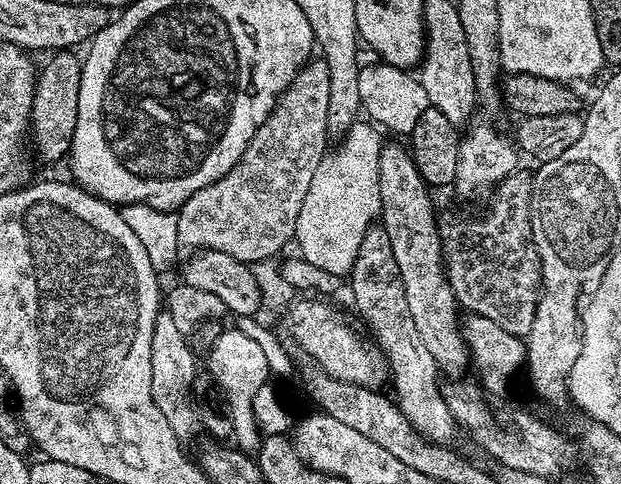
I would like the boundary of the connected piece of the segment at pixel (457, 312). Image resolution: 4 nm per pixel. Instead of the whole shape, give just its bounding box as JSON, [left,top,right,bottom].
[379,144,472,375]

